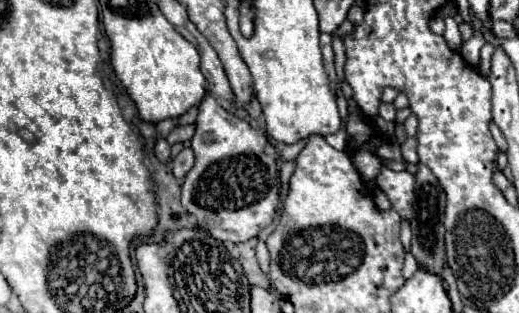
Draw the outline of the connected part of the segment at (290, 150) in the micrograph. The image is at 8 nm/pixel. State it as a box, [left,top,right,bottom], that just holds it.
[281,138,307,160]

